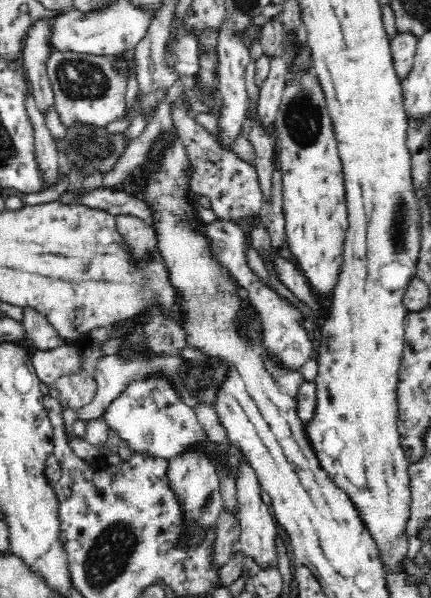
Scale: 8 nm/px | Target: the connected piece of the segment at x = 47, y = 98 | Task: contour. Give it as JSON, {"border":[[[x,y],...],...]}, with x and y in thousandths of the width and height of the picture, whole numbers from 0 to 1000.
{"border":[[[93,28],[65,42],[53,82],[49,109],[56,112],[72,157],[84,177],[107,191],[123,171],[123,147],[111,129],[111,100],[128,85],[121,75],[121,40],[125,30]]]}

